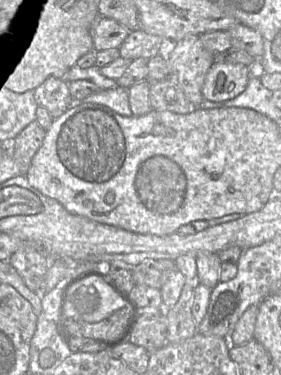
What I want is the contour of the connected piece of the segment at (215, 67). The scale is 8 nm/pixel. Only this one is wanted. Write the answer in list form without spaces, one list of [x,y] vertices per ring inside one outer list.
[[[214,61],[202,87],[204,99],[225,102],[241,94],[248,84],[250,68],[244,64]]]

